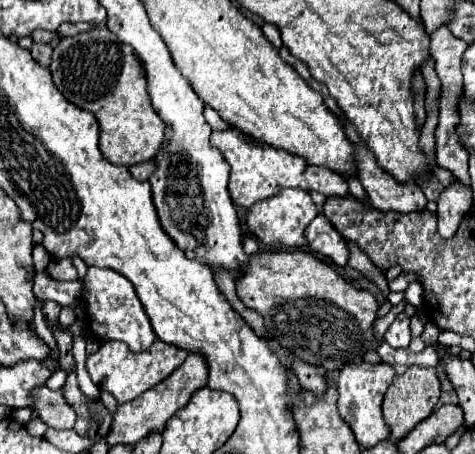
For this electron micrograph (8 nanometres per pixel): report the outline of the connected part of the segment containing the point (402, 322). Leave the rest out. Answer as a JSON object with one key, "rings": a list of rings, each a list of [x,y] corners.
{"rings":[[[401,312],[397,314],[395,322],[389,326],[389,330],[385,332],[385,342],[393,348],[407,348],[411,342],[411,332],[409,332],[409,318]]]}

